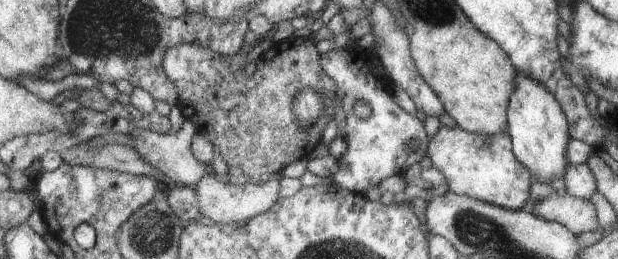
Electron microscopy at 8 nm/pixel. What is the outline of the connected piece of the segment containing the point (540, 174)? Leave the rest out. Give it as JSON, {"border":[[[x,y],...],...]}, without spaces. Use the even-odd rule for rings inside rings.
{"border":[[[515,70],[506,106],[505,124],[505,131],[510,136],[511,150],[515,158],[528,170],[532,182],[539,181],[553,186],[555,179],[562,180],[563,171],[569,164],[565,145],[571,138],[568,135],[565,115],[545,85]]]}

